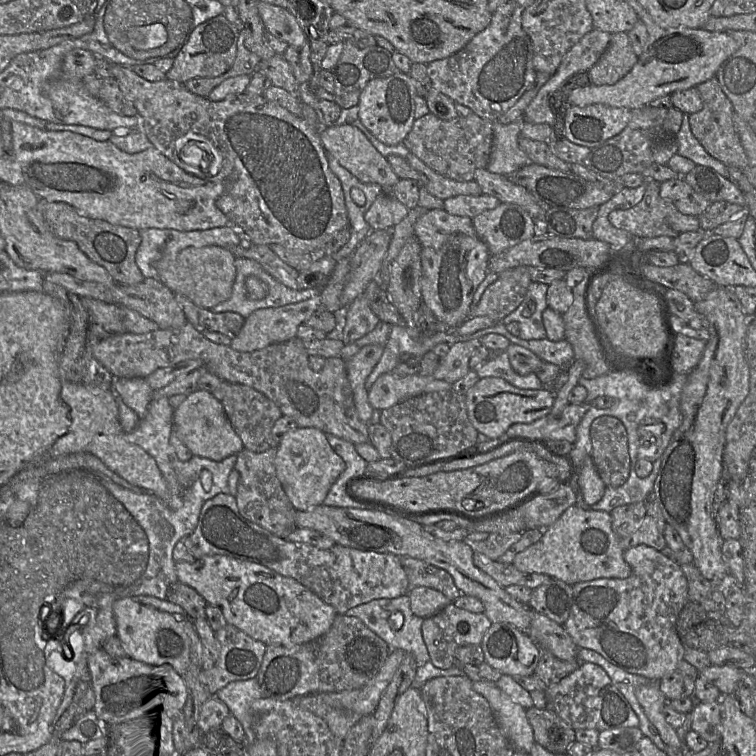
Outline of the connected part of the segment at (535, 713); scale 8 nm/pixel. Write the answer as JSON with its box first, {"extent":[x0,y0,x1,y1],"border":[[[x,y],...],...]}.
{"extent":[526,706,576,754],"border":[[[534,706],[526,710],[535,742],[553,754],[566,754],[576,742],[576,731],[556,714]]]}

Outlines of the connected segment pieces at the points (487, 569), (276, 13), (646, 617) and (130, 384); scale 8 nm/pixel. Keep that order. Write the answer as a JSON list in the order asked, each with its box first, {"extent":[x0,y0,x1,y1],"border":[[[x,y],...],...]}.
[{"extent":[473,553,551,590],"border":[[[474,553],[473,563],[502,587],[519,585],[533,590],[551,578],[546,574],[522,572],[512,563],[506,564],[493,561],[481,553]]]},{"extent":[257,1,304,50],"border":[[[259,1],[257,6],[265,30],[300,50],[304,44],[304,32],[295,17],[286,8],[267,2]]]},{"extent":[563,544,689,681],"border":[[[640,544],[626,549],[623,557],[631,567],[628,578],[598,578],[572,585],[572,605],[563,626],[578,648],[598,652],[628,673],[651,681],[660,681],[683,660],[685,647],[677,634],[676,622],[679,613],[689,601],[687,579],[681,566],[666,551]]]},{"extent":[113,378,154,419],"border":[[[115,378],[113,391],[142,419],[147,414],[154,390],[145,378]]]}]

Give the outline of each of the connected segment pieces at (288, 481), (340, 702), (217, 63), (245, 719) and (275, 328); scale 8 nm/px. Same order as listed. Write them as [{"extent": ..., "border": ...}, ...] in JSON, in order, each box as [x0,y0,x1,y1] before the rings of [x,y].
[{"extent":[274,427,346,511],"border":[[[298,427],[286,432],[276,448],[274,463],[276,475],[296,511],[311,510],[323,504],[331,486],[346,469],[345,462],[329,445],[325,433],[314,427]]]},{"extent":[292,649,406,741],"border":[[[391,649],[389,656],[380,671],[368,683],[360,688],[342,692],[306,694],[303,696],[296,696],[292,701],[300,708],[322,718],[327,723],[333,735],[343,741],[352,726],[364,716],[374,713],[382,694],[404,659],[405,654],[406,652],[401,649]]]},{"extent":[165,14,238,83],"border":[[[224,14],[198,25],[185,45],[173,59],[171,69],[165,77],[180,83],[193,78],[212,78],[230,69],[237,52],[238,26],[227,20]]]},{"extent":[214,677,265,744],"border":[[[256,677],[231,682],[218,691],[214,697],[224,702],[230,714],[241,723],[245,734],[245,744],[256,741],[251,726],[250,706],[255,700],[265,698]]]},{"extent":[230,295,321,352],"border":[[[317,295],[308,300],[281,307],[257,309],[245,318],[241,330],[231,339],[230,347],[240,352],[252,352],[263,349],[273,343],[294,339],[296,338],[298,327],[315,311],[320,309],[320,302],[321,297]]]}]

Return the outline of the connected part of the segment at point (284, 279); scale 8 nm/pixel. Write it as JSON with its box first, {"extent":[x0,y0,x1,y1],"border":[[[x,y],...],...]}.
{"extent":[228,242,301,290],"border":[[[240,242],[240,245],[228,250],[235,258],[248,258],[258,262],[267,273],[288,288],[301,290],[298,284],[299,272],[283,262],[268,245]]]}

